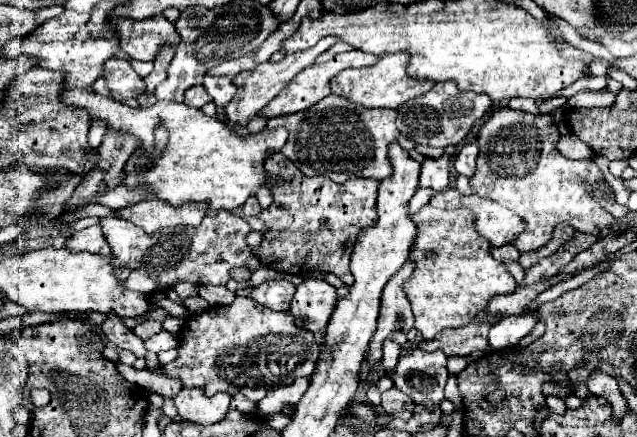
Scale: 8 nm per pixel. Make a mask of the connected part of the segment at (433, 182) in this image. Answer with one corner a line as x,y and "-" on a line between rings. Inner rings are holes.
450,145
444,149
444,155
436,161
426,159
420,171
420,187
430,187
434,191
442,191
450,183
450,157
457,152
457,147

